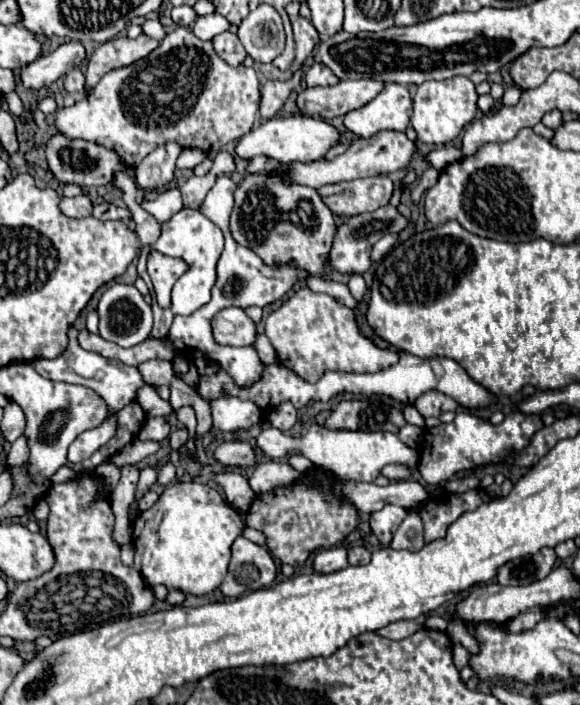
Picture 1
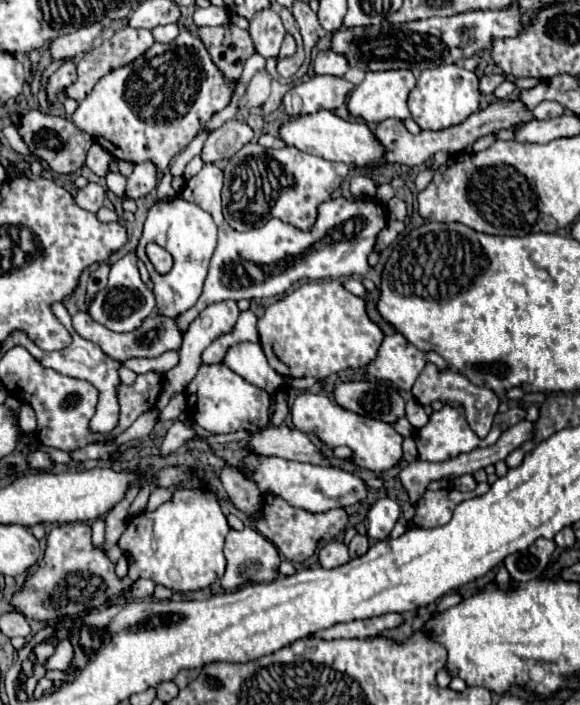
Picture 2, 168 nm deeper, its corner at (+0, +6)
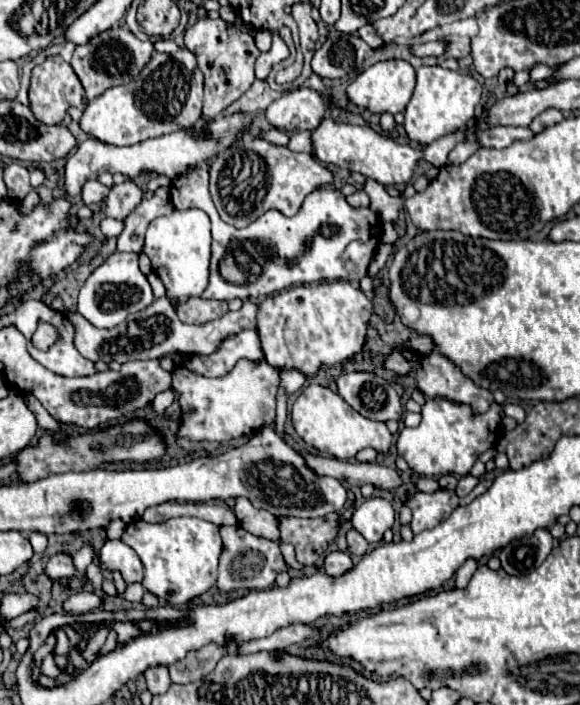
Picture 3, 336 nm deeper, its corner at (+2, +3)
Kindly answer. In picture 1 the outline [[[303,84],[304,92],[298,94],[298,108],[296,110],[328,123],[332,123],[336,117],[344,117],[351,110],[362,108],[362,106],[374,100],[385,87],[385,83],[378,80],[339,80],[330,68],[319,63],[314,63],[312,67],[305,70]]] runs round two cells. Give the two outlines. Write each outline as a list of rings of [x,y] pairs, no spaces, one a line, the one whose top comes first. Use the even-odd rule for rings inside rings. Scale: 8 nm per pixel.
[[[314,63],[304,72],[303,84],[309,88],[335,86],[338,82],[339,78],[324,64]]]
[[[345,79],[335,86],[304,86],[304,92],[298,94],[296,110],[314,119],[332,123],[336,117],[344,117],[347,112],[362,108],[374,100],[384,87],[384,82],[371,79]]]

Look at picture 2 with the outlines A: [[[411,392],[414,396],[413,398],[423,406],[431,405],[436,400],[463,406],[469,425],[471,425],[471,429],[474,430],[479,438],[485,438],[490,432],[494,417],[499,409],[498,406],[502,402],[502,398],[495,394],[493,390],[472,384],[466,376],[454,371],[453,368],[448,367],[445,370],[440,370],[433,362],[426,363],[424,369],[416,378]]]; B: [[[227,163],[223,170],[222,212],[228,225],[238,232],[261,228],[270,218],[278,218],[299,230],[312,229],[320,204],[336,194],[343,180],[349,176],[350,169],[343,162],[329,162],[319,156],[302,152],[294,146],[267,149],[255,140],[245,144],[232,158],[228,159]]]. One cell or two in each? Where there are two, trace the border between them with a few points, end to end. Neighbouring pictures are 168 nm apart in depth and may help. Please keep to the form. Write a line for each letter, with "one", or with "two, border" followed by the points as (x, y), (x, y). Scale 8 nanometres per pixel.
A: one
B: one

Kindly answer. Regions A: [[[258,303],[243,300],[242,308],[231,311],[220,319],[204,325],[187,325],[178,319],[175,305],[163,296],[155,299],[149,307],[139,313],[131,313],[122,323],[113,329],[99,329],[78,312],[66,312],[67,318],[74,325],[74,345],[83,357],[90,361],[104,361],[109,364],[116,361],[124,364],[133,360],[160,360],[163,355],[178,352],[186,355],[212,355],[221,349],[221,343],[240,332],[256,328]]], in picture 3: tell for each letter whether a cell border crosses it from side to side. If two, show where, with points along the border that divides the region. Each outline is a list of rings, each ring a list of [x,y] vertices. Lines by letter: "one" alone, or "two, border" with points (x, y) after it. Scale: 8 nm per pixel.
A: one

